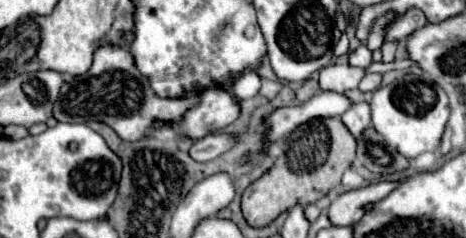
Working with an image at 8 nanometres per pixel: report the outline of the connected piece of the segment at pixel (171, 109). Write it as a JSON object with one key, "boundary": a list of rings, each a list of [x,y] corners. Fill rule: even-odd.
{"boundary":[[[105,45],[105,47],[99,47],[95,51],[93,65],[91,65],[91,69],[85,75],[75,77],[71,83],[65,83],[61,87],[61,93],[59,93],[59,99],[55,103],[53,113],[55,113],[55,119],[63,121],[63,123],[85,123],[85,121],[97,119],[97,121],[107,123],[109,127],[113,127],[123,141],[141,141],[153,131],[153,125],[157,121],[159,123],[177,123],[177,121],[181,121],[185,117],[185,111],[189,111],[189,107],[195,107],[197,99],[205,91],[207,91],[207,87],[197,83],[197,85],[193,85],[191,91],[185,91],[179,97],[159,97],[151,89],[149,79],[143,73],[139,73],[133,55],[125,47],[109,47],[109,45]]]}

